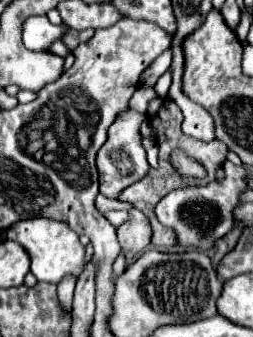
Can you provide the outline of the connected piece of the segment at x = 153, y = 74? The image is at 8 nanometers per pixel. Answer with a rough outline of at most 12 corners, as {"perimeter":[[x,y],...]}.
{"perimeter":[[169,47],[144,71],[141,85],[155,86],[169,69]]}

